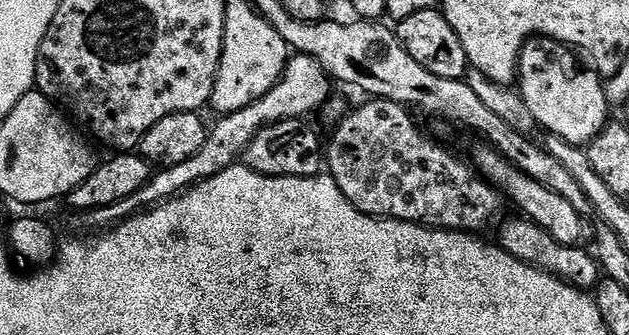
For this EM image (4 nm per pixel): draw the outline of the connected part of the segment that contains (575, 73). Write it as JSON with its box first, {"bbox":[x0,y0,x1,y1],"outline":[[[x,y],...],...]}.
{"bbox":[517,36,609,147],"outline":[[[538,36],[523,45],[517,75],[519,95],[525,104],[529,104],[529,112],[533,112],[533,120],[540,131],[543,129],[548,135],[559,137],[570,145],[586,147],[609,121],[604,79],[599,79],[591,70],[571,66],[570,60],[563,58],[562,49],[547,50],[547,46],[548,43]]]}

